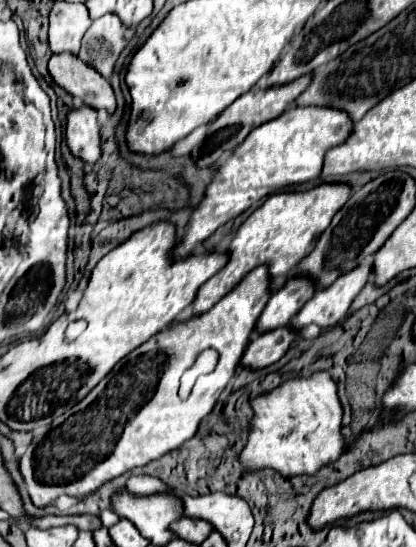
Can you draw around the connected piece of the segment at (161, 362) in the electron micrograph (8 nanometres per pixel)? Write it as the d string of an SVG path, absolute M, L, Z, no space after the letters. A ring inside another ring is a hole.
M258 267L208 313L160 331L120 359L120 363L114 365L114 369L80 403L62 415L62 421L52 423L48 431L46 425L36 429L32 445L18 459L32 503L44 509L64 493L70 497L86 497L98 491L106 481L132 471L134 467L148 465L192 439L200 421L210 413L218 395L234 377L250 335L254 333L256 319L268 299L268 269ZM204 349L218 351L218 365L212 373L200 377L190 399L182 401L178 397L180 377Z

